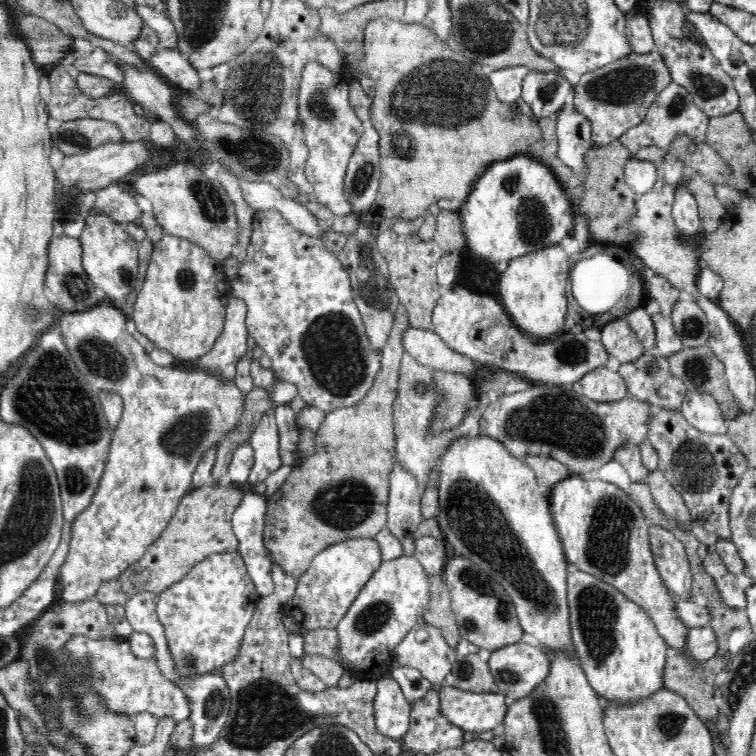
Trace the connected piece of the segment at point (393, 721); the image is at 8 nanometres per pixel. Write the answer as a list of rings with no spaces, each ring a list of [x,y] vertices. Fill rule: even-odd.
[[[392,676],[377,679],[373,704],[374,723],[383,736],[404,738],[408,732],[412,705]]]

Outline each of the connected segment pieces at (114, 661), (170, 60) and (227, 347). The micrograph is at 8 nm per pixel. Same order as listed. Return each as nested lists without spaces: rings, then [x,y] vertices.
[[[73,635],[64,643],[63,652],[73,660],[87,660],[85,678],[89,680],[95,694],[101,696],[103,704],[111,712],[138,716],[148,713],[158,719],[169,717],[176,723],[189,718],[187,698],[181,689],[169,681],[154,660],[142,660],[132,654],[128,640],[93,639],[88,635]]]
[[[160,46],[151,57],[151,67],[159,72],[169,83],[190,92],[200,94],[200,77],[188,59],[178,49]]]
[[[233,298],[227,306],[224,329],[213,343],[212,350],[188,362],[176,361],[174,365],[177,368],[184,368],[186,372],[209,373],[222,385],[235,381],[236,366],[248,350],[246,314],[248,314],[248,307],[245,303],[238,298]]]

